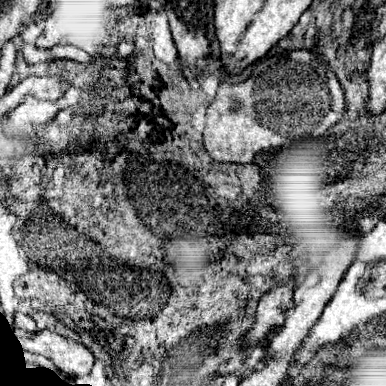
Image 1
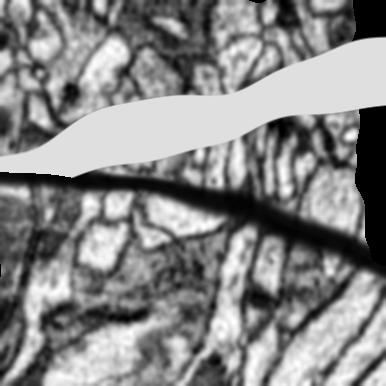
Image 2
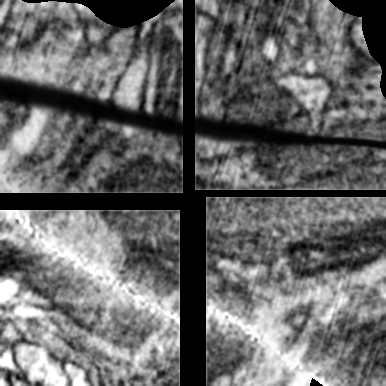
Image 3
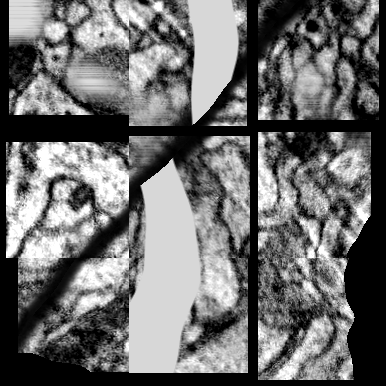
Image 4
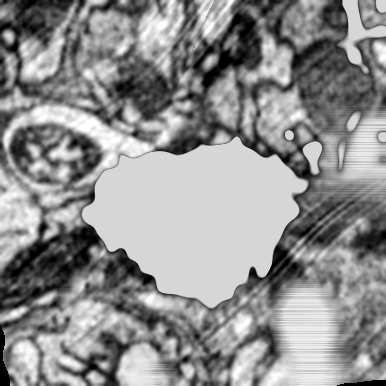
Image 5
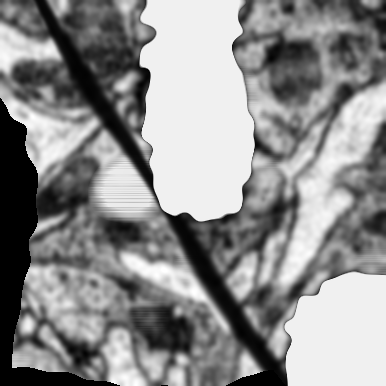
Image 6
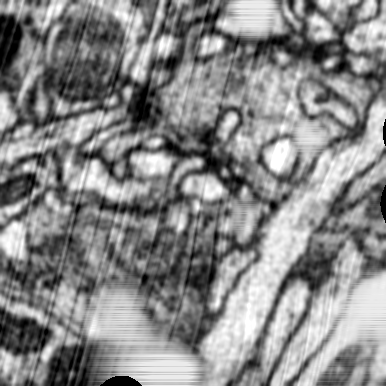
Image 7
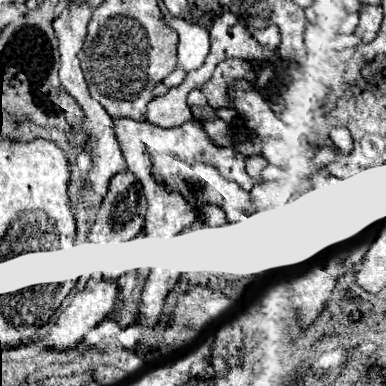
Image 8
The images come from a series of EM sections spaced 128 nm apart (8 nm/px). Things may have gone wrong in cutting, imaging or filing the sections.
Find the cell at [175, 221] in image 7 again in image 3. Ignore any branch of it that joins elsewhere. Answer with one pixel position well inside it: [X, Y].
[175, 49]

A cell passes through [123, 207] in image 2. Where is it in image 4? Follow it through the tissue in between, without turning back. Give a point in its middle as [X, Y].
[67, 210]

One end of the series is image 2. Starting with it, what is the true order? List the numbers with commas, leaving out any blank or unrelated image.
2, 4, 8, 7, 6, 5, 3, 1

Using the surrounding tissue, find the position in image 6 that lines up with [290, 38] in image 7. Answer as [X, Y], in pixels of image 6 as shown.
[314, 5]

